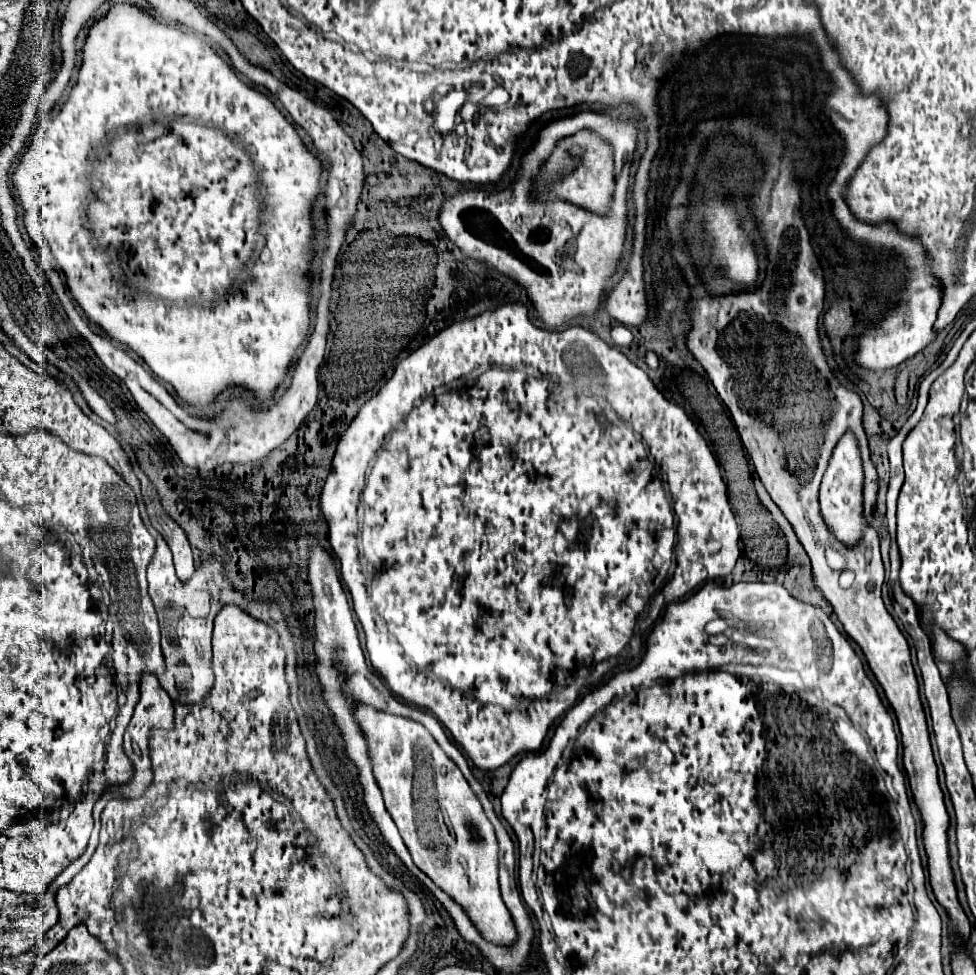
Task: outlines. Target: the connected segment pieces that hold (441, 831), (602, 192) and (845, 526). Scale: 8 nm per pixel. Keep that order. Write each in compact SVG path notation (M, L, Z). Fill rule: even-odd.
M352 705L356 713L356 721L360 723L362 731L368 737L368 751L372 757L374 777L382 789L384 803L388 813L392 815L394 823L398 825L398 831L414 859L414 863L440 887L444 889L452 899L456 899L470 915L478 931L500 945L510 945L516 939L514 923L510 919L508 909L504 907L500 899L498 889L498 845L494 837L494 829L490 821L486 819L482 805L474 791L470 789L468 781L464 779L462 771L446 757L446 753L438 747L434 737L416 721L374 711L368 705ZM474 831L482 835L482 843L478 839L474 841Z
M580 131L574 137L564 139L544 163L538 177L538 189L542 191L542 195L546 195L546 199L558 197L590 211L606 213L614 191L610 145L592 131Z
M846 431L846 435L842 435L830 457L828 469L820 485L820 513L838 543L846 547L856 547L860 543L864 529L868 527L864 519L864 465L852 431Z

